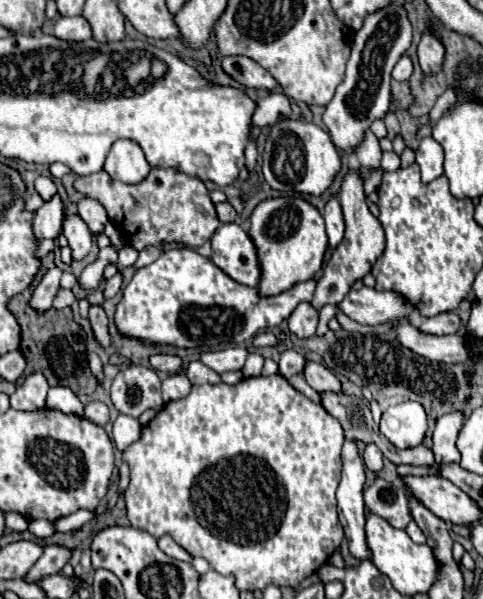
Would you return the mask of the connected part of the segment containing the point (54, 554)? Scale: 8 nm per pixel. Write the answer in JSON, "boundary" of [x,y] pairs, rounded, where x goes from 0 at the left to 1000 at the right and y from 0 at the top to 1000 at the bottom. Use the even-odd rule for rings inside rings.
{"boundary":[[[99,910],[99,913],[91,913],[91,923],[70,940],[70,947],[50,960],[50,970],[79,973],[87,963],[116,960],[116,957],[128,953],[128,947],[141,940],[141,933],[145,933],[145,920],[137,913]]]}

